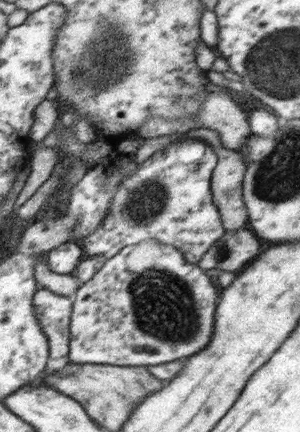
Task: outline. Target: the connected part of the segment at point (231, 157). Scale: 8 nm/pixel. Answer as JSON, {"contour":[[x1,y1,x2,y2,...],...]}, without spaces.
{"contour":[[192,127,187,132,192,138,199,138,210,144,217,153,217,165,213,169,211,177,211,193,213,193,213,203,222,214,222,220,227,230,237,233,241,228,249,228,250,214,246,206,244,197,243,182,246,179,247,164,245,155,235,150,227,149,221,142,221,137,214,129]]}

